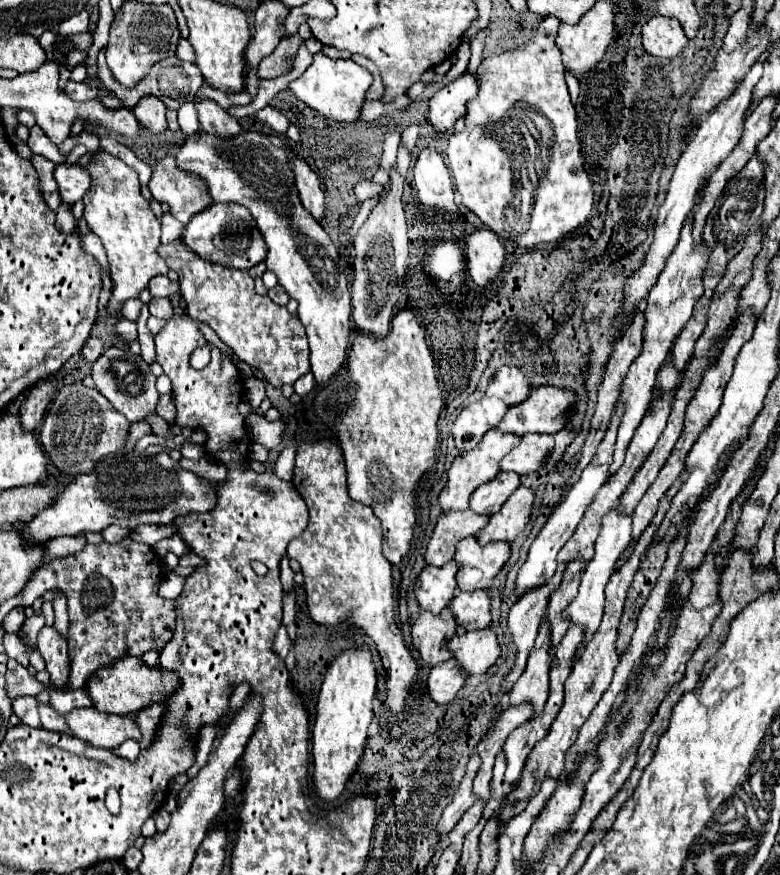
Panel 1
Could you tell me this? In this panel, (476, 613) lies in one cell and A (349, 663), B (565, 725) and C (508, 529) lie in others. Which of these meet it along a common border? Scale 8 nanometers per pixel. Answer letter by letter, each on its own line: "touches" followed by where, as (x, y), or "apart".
A: apart
B: apart
C: apart

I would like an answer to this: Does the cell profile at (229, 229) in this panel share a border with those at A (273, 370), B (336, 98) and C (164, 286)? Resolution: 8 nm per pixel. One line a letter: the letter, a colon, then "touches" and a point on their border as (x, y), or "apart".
A: touches (210, 259)
B: apart
C: apart

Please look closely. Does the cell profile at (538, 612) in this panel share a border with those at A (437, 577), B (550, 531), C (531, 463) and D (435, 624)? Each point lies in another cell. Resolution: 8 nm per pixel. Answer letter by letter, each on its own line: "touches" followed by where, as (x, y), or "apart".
A: apart
B: touches (543, 584)
C: apart
D: apart

